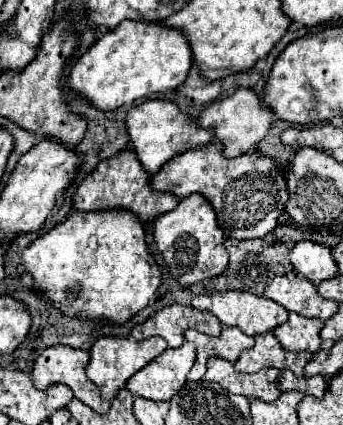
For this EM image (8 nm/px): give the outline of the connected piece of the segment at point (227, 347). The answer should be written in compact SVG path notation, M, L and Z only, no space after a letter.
M224 327L220 337L208 337L190 329L184 337L196 345L196 363L188 373L190 381L200 381L204 377L208 359L222 357L230 363L236 363L242 351L254 347L254 337L246 337L238 327Z

